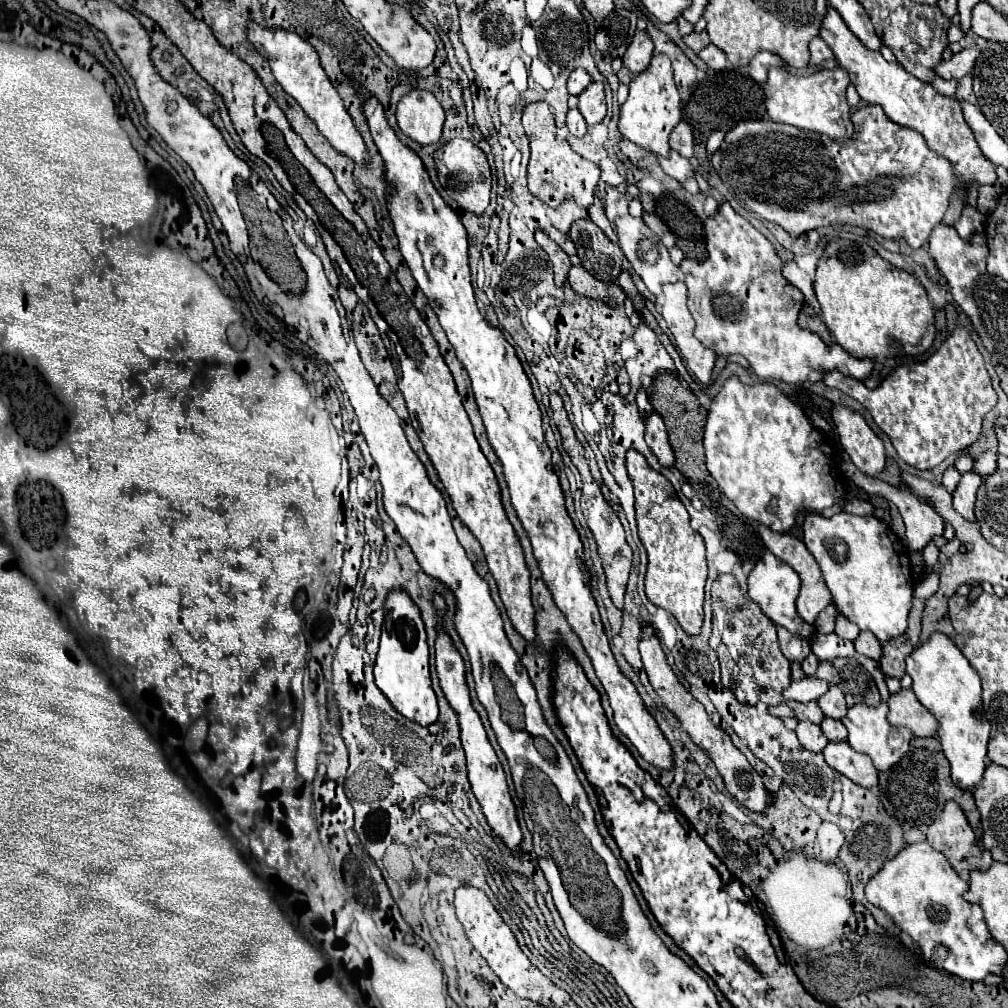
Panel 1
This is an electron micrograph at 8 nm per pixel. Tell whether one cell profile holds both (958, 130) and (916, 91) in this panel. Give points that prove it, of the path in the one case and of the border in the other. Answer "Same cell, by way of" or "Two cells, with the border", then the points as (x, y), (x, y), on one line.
Same cell, by way of (929, 119)

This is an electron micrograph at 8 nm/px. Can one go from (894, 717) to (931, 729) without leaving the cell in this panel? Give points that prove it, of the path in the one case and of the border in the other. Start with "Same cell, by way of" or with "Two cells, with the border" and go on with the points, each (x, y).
Same cell, by way of (913, 721)

